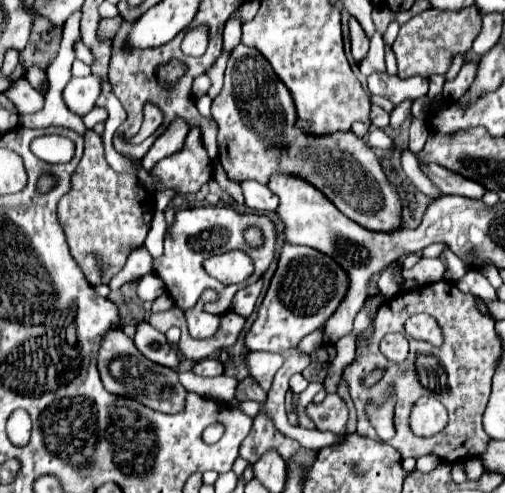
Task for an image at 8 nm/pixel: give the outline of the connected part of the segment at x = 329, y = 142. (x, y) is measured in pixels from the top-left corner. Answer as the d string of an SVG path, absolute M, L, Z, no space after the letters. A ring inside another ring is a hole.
M239 43L233 49L233 53L229 55L229 61L227 61L225 85L223 85L221 93L213 99L211 113L213 113L213 119L219 127L219 137L217 137L219 161L233 181L241 183L241 181L253 179L253 181L267 185L267 181L275 173L297 175L297 177L303 177L307 183L315 185L315 189L323 191L327 195L327 199L345 217L359 223L361 227L371 229L371 231L395 231L395 229L399 229L399 223L401 223L399 195L397 195L395 187L389 183L389 179L385 177L371 147L363 139L355 137L351 131L337 131L331 135L311 135L311 133L305 133L303 129L297 129L295 127L297 113L295 113L293 97L257 49L247 47L243 43Z

